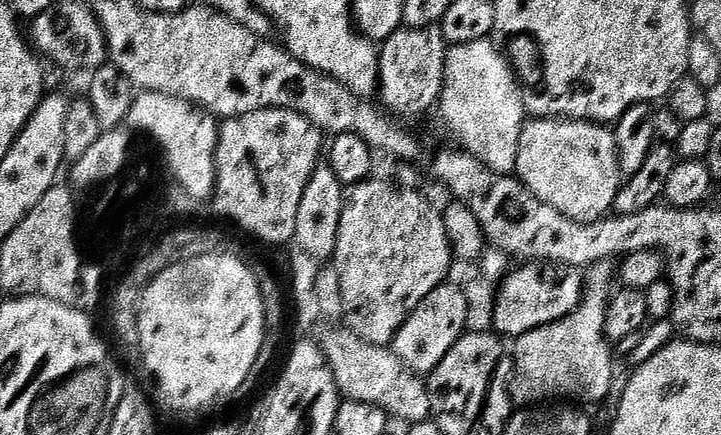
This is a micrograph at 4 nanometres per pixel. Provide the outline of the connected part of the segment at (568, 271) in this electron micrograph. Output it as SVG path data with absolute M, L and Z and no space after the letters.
M524 262L519 266L499 281L496 305L492 308L492 324L497 328L493 329L504 338L524 336L530 329L542 330L547 324L557 324L580 307L586 292L581 273L565 264Z

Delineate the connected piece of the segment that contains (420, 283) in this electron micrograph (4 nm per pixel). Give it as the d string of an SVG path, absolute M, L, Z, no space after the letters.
M369 178L363 180L360 184L351 185L345 191L344 205L342 206L342 218L338 222L338 236L336 238L336 255L334 257L334 267L337 272L338 282L342 302L344 303L344 315L342 317L347 331L352 332L358 339L366 341L368 344L379 344L381 346L391 345L392 339L396 337L396 331L404 325L404 319L419 306L426 298L426 294L430 294L439 284L445 283L449 279L448 271L454 265L454 257L452 255L452 247L448 245L446 238L446 226L444 225L444 217L439 211L435 212L422 197L410 189L395 188L392 184L387 184L384 180L376 180L377 178Z

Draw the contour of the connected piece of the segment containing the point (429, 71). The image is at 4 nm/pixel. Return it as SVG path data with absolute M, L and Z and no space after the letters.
M401 27L388 40L383 41L378 55L380 58L378 100L393 117L408 121L415 116L424 116L431 108L433 111L437 107L440 91L444 85L444 60L448 56L448 48L439 27Z

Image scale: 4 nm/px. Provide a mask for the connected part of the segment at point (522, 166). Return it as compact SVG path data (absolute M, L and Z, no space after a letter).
M532 118L525 123L518 138L516 154L517 180L522 181L546 206L554 206L558 214L579 224L603 220L613 211L616 195L622 185L619 168L619 154L616 151L615 134L611 127L593 124L590 120L569 120L567 118Z

